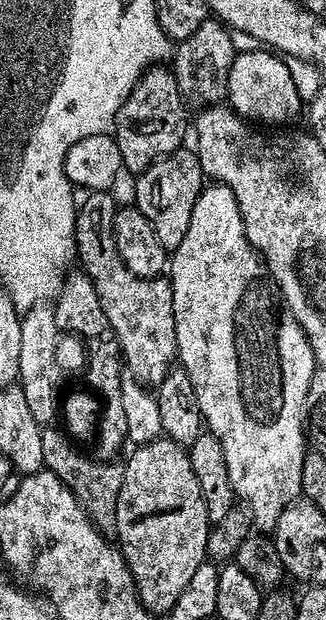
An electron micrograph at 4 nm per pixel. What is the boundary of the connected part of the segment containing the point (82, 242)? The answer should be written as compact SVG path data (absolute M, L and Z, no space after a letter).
M93 191L84 202L80 202L77 211L77 222L73 238L77 244L76 260L81 261L80 268L95 283L95 295L99 295L99 303L103 303L103 315L107 315L107 323L117 336L117 342L121 348L124 368L130 376L140 381L146 387L155 387L174 368L177 356L177 336L175 335L175 307L173 306L173 286L164 276L140 277L135 275L123 263L123 259L117 250L117 244L113 238L113 205L114 194L109 191Z

